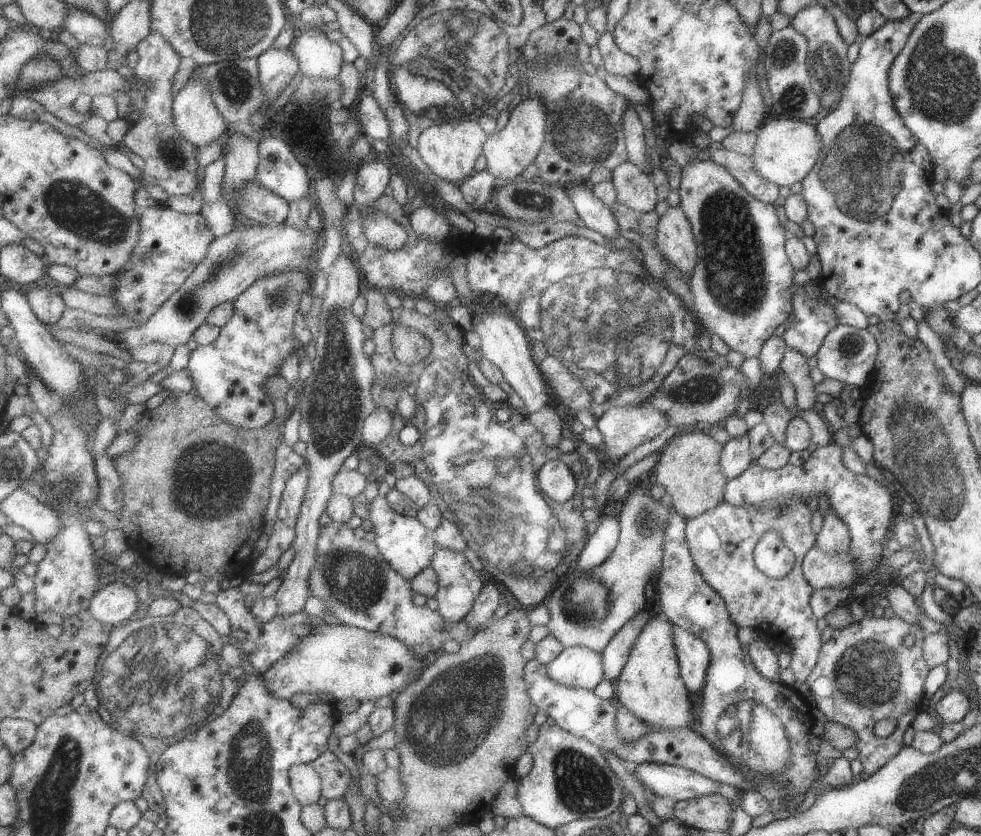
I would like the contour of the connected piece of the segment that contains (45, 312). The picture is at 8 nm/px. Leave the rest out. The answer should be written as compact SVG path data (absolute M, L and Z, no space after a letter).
M36 287L28 294L36 314L47 324L60 322L69 306L64 296L52 288Z

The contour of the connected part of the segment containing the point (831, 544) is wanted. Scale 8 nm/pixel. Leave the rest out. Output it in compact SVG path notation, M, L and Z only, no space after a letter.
M829 509L826 518L823 518L822 530L816 537L815 544L828 554L850 550L851 536L848 526L840 522L840 518L832 512L832 509Z

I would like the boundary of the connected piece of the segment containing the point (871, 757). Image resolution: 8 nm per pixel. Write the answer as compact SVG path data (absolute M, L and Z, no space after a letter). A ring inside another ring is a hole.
M896 615L892 618L866 618L864 617L860 622L851 624L846 628L840 630L833 630L831 638L824 642L824 644L820 647L820 654L818 662L816 666L812 669L810 676L807 678L807 683L812 689L812 694L815 696L815 702L812 706L815 706L822 712L825 716L827 716L830 722L835 722L845 726L846 728L850 728L856 733L857 742L855 744L858 750L858 759L862 762L863 770L866 771L866 774L874 774L876 771L880 770L891 758L894 758L898 752L900 752L904 747L903 737L906 730L912 726L912 722L916 714L925 711L925 703L924 703L924 683L928 673L930 672L930 666L926 660L924 660L923 654L923 640L925 639L924 633L921 631L921 626L914 626L914 624L908 624L908 622L904 622L900 617ZM907 635L913 636L916 640L914 645L911 647L907 647L904 645L904 637ZM889 718L894 718L897 721L897 726L894 732L892 732L888 737L883 738L876 736L874 734L874 727L880 720L885 720Z

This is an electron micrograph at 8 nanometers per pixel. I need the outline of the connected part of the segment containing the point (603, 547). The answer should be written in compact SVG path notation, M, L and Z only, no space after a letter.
M603 515L599 519L596 531L587 537L587 543L580 553L576 568L589 570L608 561L618 544L620 531L618 517Z

